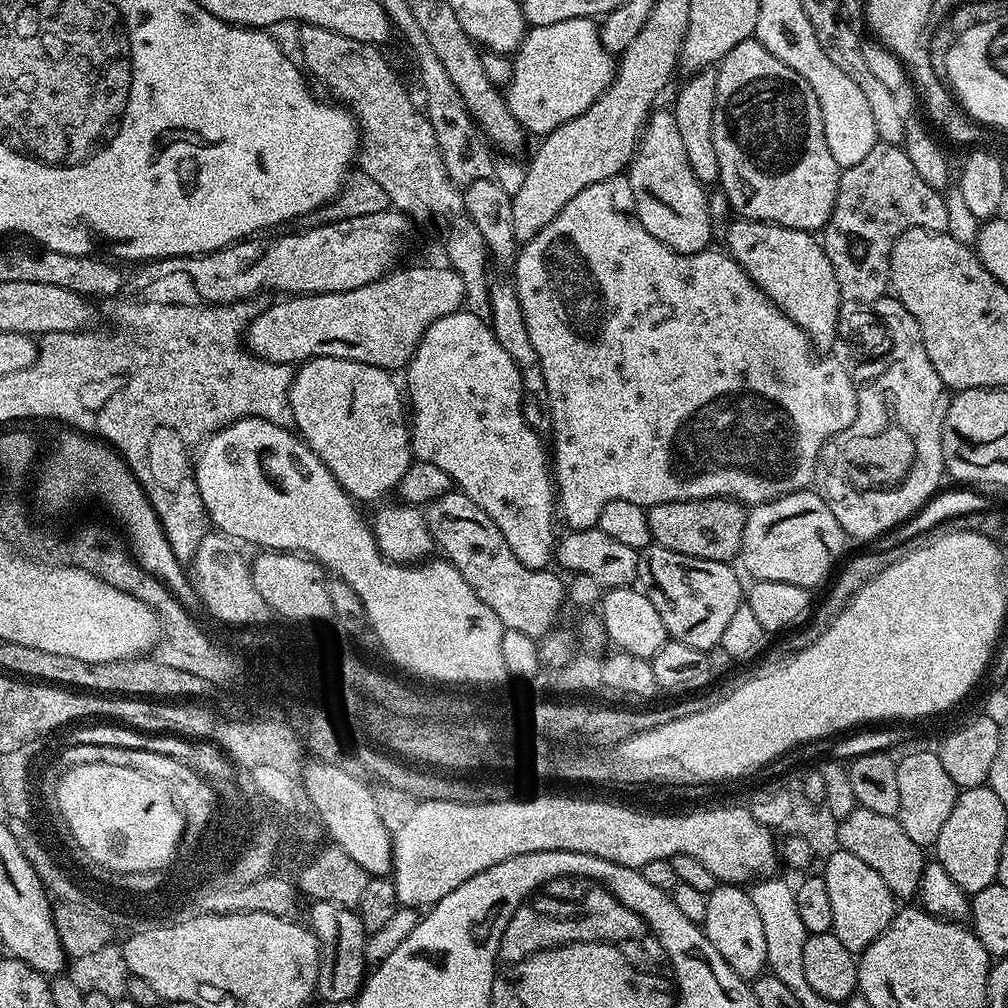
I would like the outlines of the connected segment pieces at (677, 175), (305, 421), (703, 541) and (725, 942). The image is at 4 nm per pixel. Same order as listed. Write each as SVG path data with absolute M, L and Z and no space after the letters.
M660 111L649 115L636 146L636 155L626 172L634 194L638 222L642 222L658 242L670 246L670 250L678 254L702 252L713 243L708 192L694 170L690 170L690 158L686 158L686 146L682 146L678 134L675 111Z
M314 358L313 360L303 361L295 369L292 378L292 389L288 395L288 401L292 407L292 424L295 431L299 433L305 444L309 444L314 450L314 454L318 454L318 458L322 458L322 462L332 471L332 477L340 483L346 491L352 495L353 500L363 502L363 500L380 500L383 496L388 496L397 491L402 482L402 478L406 474L408 468L414 462L412 454L412 438L410 435L410 420L406 415L406 404L402 399L402 392L396 389L396 384L392 381L393 373L391 371L379 368L378 366L370 366L363 364L357 360L347 360L346 358Z
M717 498L662 502L651 505L647 513L653 541L666 546L666 550L678 550L678 554L690 554L694 558L706 558L714 562L732 562L740 555L749 509L737 500Z
M717 883L713 892L707 893L706 918L702 925L710 946L722 954L726 966L743 980L753 981L768 968L765 929L761 915L751 900L750 891L738 884Z

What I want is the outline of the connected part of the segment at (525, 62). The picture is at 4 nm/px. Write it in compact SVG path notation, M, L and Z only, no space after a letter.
M566 18L566 22L554 22L554 26L529 27L524 40L514 53L512 77L506 89L510 114L520 123L525 133L543 138L559 126L578 118L604 93L616 77L617 61L600 41L600 29L595 19Z

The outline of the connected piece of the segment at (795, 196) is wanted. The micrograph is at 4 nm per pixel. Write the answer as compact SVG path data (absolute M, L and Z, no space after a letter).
M755 38L738 42L738 46L719 61L714 102L714 150L718 154L719 189L726 194L729 209L737 217L811 233L828 223L842 170L838 162L834 162L830 146L826 146L818 98L814 98L814 90L810 90L802 74L794 74L786 62L778 62L778 58Z

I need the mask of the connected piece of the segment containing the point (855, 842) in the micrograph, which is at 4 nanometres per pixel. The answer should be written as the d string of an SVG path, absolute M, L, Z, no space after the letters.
M858 806L845 820L836 824L836 830L839 847L862 858L862 862L866 862L866 866L873 868L881 876L882 882L890 886L893 896L908 902L911 896L913 899L919 893L922 870L926 863L925 849L906 835L906 830L902 830L895 816L874 814L874 810Z

